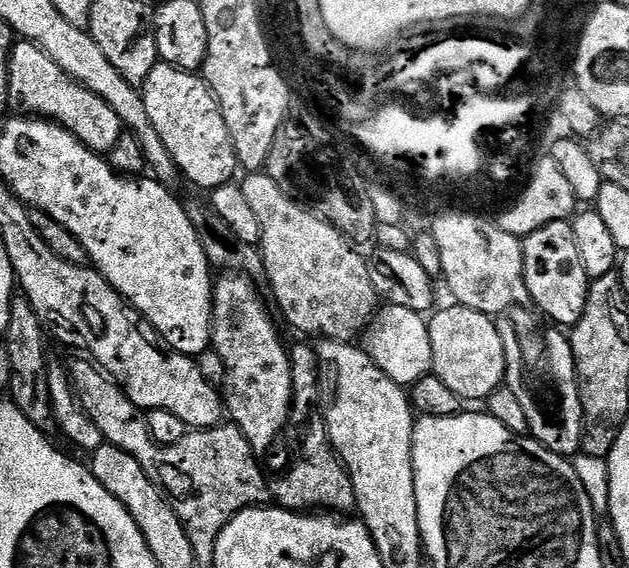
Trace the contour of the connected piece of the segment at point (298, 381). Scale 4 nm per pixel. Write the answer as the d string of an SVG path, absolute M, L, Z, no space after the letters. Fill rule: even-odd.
M298 344L289 349L294 406L290 410L288 437L290 436L290 465L279 480L271 479L270 495L273 503L290 512L313 513L325 510L330 514L350 514L358 507L356 490L352 490L352 478L342 465L342 460L330 445L326 433L326 421L320 407L320 377L318 357L313 347Z

